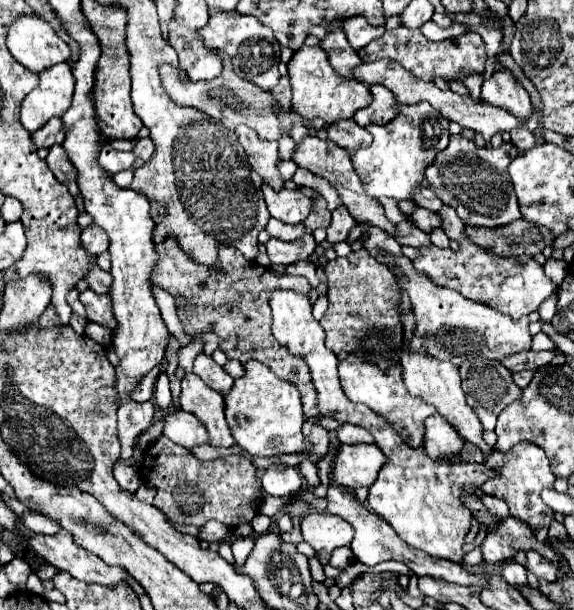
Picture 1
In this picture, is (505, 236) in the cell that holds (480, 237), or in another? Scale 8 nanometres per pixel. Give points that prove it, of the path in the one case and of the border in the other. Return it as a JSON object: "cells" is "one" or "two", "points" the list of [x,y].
{"cells":"one","points":[[493,237]]}

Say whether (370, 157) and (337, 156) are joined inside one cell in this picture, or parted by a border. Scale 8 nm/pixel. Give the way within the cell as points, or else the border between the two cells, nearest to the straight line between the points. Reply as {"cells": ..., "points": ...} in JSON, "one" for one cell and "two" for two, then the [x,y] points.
{"cells":"two","points":[[351,156],[353,164],[356,166],[356,171],[360,173],[360,175],[365,179],[365,192],[368,195],[377,198]]}

